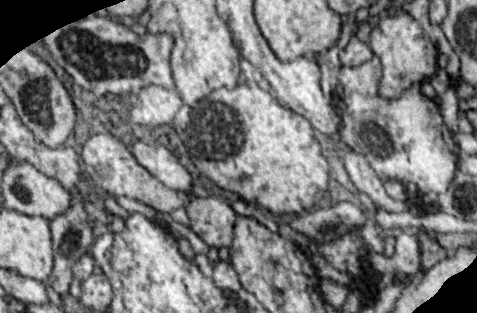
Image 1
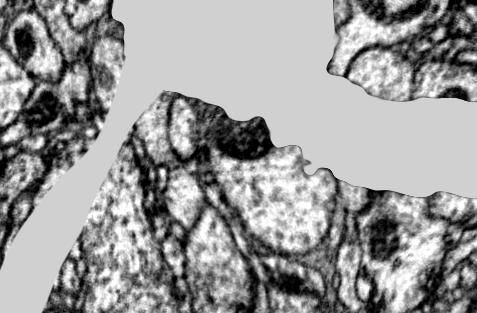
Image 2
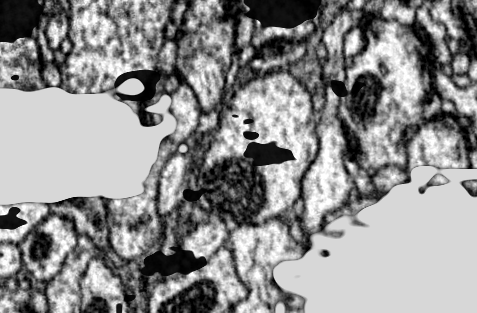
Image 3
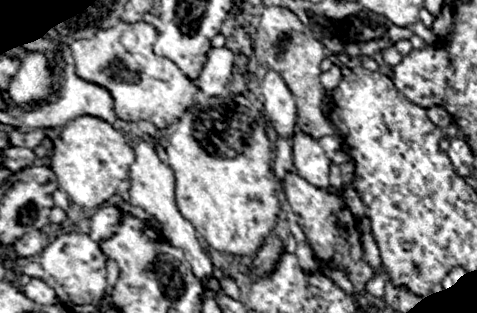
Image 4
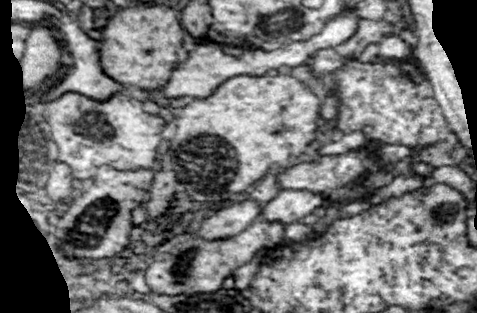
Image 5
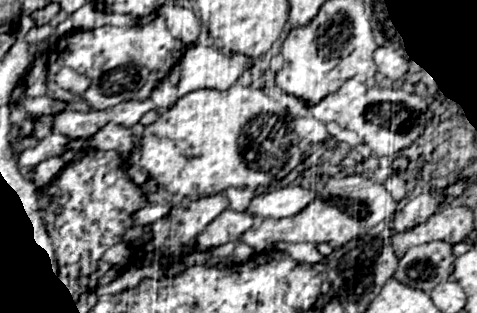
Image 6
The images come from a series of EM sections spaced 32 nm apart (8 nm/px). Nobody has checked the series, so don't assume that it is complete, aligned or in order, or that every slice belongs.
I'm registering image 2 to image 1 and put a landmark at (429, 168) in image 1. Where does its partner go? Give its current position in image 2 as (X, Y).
(399, 291)

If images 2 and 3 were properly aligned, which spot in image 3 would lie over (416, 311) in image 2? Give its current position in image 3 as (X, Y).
(410, 22)

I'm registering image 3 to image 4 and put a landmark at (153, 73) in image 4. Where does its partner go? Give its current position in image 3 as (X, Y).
(260, 274)

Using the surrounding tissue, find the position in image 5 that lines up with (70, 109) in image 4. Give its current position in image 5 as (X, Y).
(89, 64)

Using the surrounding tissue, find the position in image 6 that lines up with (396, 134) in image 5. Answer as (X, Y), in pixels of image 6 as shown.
(102, 239)

